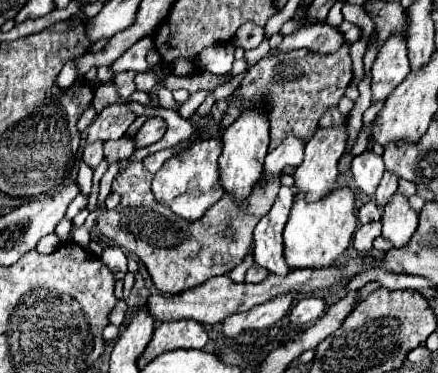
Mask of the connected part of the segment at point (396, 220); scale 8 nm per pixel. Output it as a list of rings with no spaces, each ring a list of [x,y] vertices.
[[[396,193],[382,213],[382,237],[390,241],[394,249],[404,249],[416,231],[416,223],[418,213],[410,209],[406,197]]]

